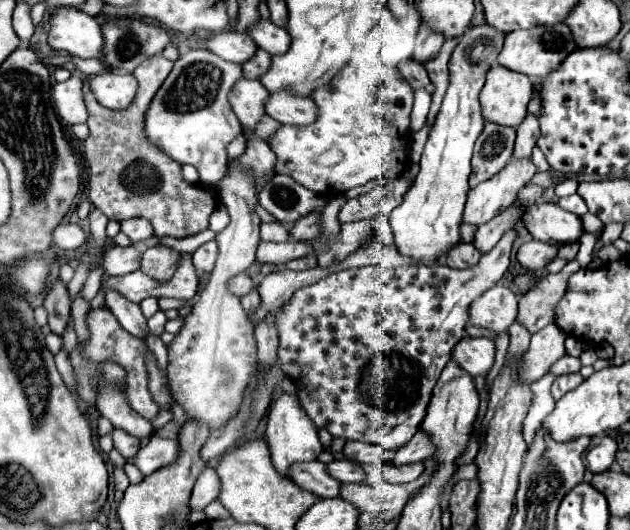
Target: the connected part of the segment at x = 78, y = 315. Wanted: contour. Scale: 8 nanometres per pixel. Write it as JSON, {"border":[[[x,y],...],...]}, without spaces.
{"border":[[[79,294],[73,302],[73,308],[71,308],[71,316],[75,320],[75,332],[77,332],[77,338],[79,340],[85,340],[87,338],[87,326],[85,326],[85,316],[87,316],[87,310],[89,310],[89,302],[85,302]]]}

